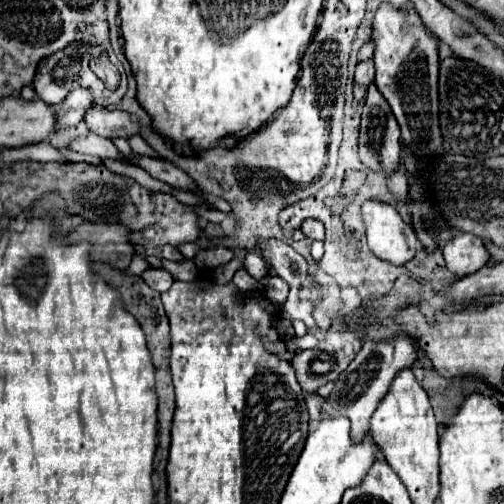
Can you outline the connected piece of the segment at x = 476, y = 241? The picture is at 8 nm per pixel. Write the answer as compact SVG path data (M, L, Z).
M457 233L443 245L441 253L445 257L447 269L455 275L469 275L479 271L489 261L489 253L483 241L473 233Z

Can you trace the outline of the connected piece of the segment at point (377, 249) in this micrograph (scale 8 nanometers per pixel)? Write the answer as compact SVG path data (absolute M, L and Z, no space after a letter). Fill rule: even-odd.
M369 199L361 205L369 249L383 261L405 265L417 253L417 239L391 203Z

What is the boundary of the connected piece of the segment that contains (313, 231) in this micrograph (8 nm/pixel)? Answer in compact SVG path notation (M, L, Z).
M311 217L303 221L301 231L303 231L305 237L309 237L309 239L323 239L323 237L325 237L325 227L323 227L323 223L319 223L317 219L311 219Z

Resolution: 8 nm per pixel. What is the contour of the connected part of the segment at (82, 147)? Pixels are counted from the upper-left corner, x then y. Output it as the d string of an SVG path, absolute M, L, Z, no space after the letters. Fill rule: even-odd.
M89 133L87 137L79 137L71 143L71 149L73 151L79 151L79 153L87 153L87 155L95 155L95 157L101 157L101 159L117 159L125 165L131 165L127 159L123 159L117 151L117 147L109 141L109 139L101 139L99 135L93 135Z

